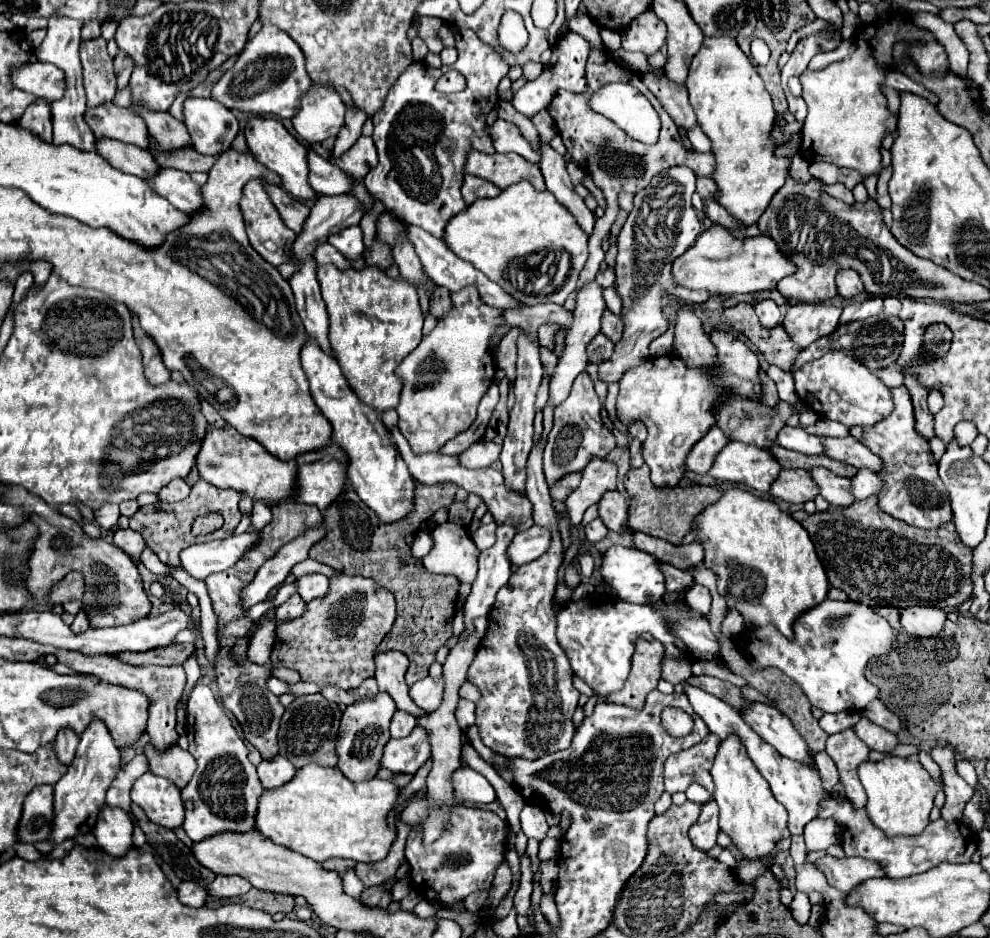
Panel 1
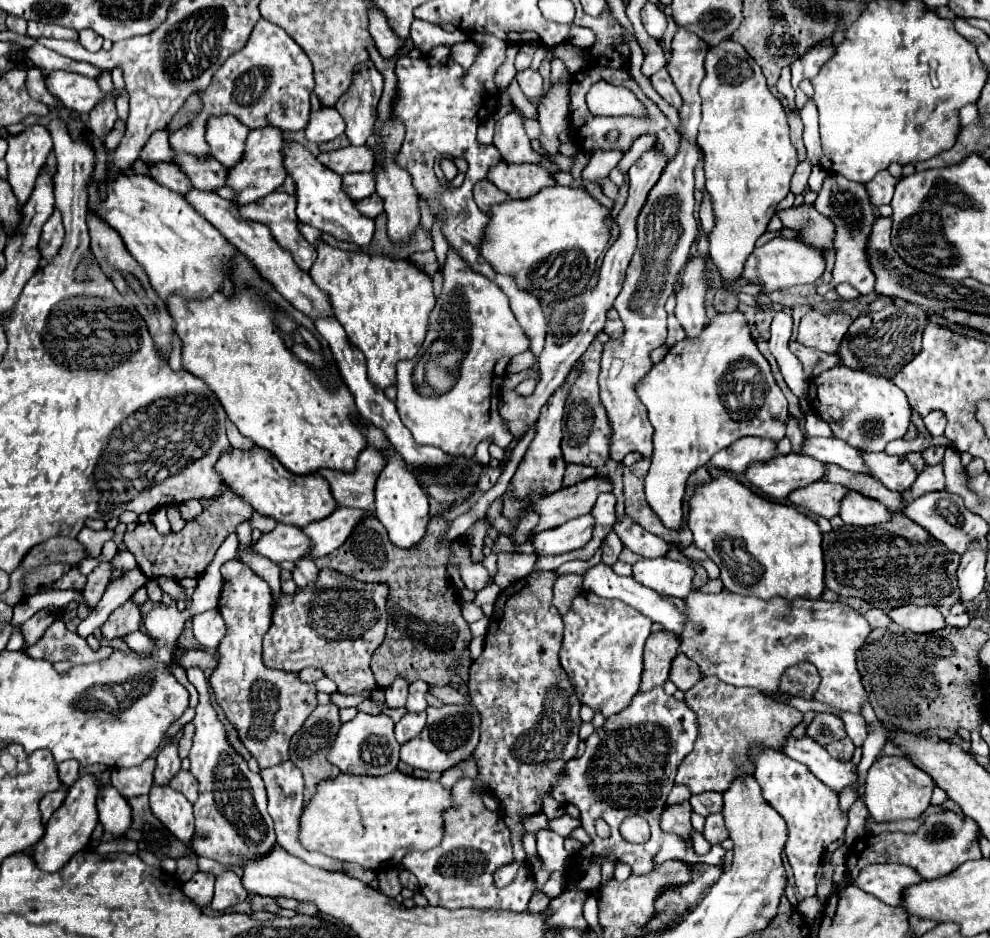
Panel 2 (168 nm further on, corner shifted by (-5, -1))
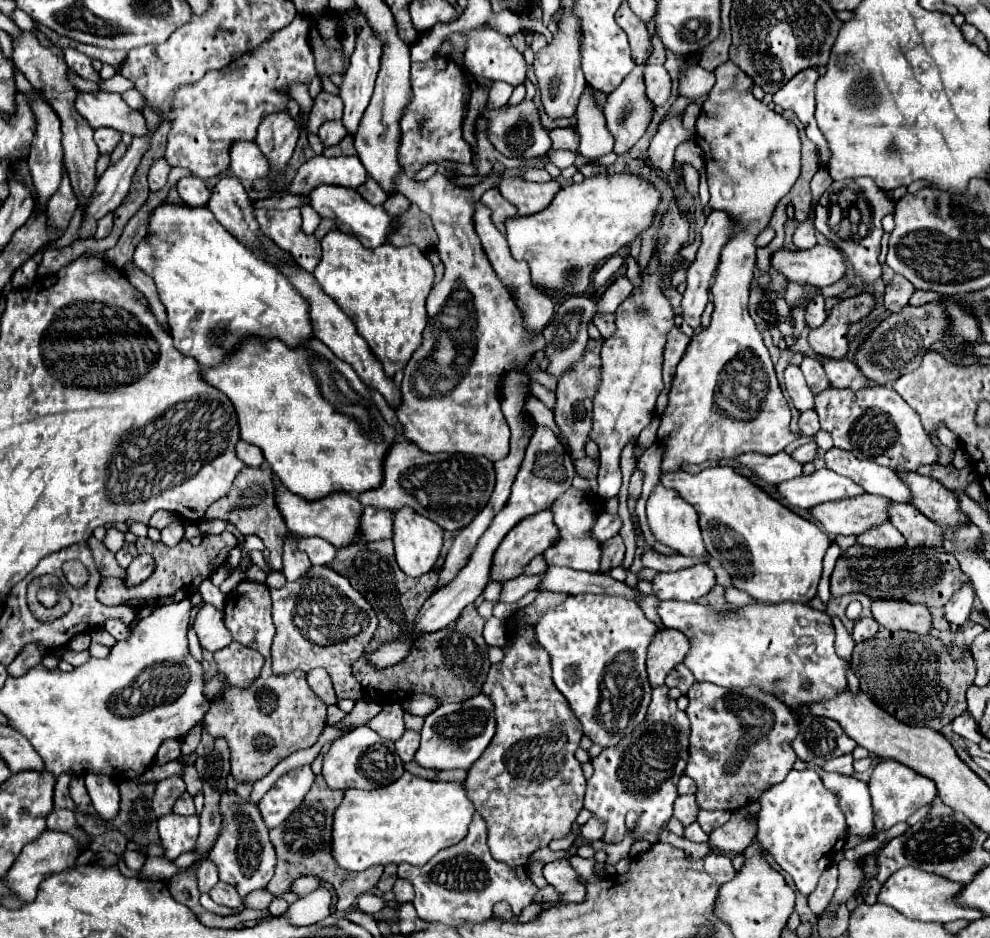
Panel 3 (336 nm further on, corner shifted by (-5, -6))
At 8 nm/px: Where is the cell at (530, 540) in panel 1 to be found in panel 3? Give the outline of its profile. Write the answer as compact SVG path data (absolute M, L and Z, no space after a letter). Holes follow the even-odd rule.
M602 512L602 514L598 516L598 520L594 522L594 526L590 528L588 534L590 534L594 540L604 542L604 540L612 538L614 534L618 534L618 530L620 530L620 518Z

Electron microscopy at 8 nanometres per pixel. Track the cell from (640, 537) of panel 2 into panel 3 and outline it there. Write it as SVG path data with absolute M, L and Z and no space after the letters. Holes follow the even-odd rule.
M650 546L642 552L642 564L646 568L656 570L656 572L676 572L676 570L682 570L682 568L688 568L688 566L700 564L700 562L702 560L692 560L692 558L686 558L686 556L680 556L680 554L664 556Z

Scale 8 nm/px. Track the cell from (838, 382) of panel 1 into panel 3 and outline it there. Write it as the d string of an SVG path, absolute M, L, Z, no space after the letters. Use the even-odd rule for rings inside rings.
M830 386L826 390L822 390L820 394L816 394L814 398L814 410L820 416L820 426L822 430L826 430L836 448L842 450L850 450L856 458L868 458L880 466L888 466L892 470L916 470L922 464L934 464L938 450L936 446L930 442L928 434L924 432L922 424L920 424L920 416L904 402L904 398L888 386L866 386L864 390L850 390L850 388L836 388Z

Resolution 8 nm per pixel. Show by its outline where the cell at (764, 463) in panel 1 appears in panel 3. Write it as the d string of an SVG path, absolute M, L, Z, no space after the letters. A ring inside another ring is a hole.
M820 468L820 470L814 470L812 474L800 474L792 480L780 482L778 492L792 506L812 508L820 502L858 496L864 490L854 480L840 476L834 470Z

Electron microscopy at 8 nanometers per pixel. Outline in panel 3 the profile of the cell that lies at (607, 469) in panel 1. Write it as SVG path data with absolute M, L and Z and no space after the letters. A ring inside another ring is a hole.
M550 508L532 514L528 518L524 518L522 522L518 522L502 540L502 544L498 546L496 554L494 554L494 564L492 564L492 572L490 578L498 580L498 582L506 582L512 580L516 576L522 574L522 568L538 554L542 554L548 546L552 546L558 538L558 526L554 524L554 514Z

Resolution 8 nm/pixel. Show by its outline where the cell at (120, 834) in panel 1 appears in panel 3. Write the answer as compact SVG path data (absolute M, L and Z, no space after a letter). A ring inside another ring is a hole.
M102 774L86 776L86 790L94 810L102 820L114 820L120 810L120 790L116 780Z

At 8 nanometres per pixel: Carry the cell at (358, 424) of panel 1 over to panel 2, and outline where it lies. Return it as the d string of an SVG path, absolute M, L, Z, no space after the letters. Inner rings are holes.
M368 423L364 433L368 437L368 443L382 449L386 453L386 459L388 459L388 465L384 467L384 471L380 473L378 483L376 483L376 517L388 529L388 537L394 545L398 545L400 549L410 549L410 547L418 545L422 541L422 537L426 535L426 527L430 521L428 495L418 485L414 473L406 469L404 459L400 457L400 453L396 453L390 447L390 441L384 437L384 433L378 427Z

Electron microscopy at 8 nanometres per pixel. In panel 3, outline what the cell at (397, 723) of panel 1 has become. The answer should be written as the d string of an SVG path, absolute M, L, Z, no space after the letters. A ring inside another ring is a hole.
M406 730L398 740L396 740L396 752L402 758L402 762L410 762L414 758L414 752L420 746L420 734L416 730Z

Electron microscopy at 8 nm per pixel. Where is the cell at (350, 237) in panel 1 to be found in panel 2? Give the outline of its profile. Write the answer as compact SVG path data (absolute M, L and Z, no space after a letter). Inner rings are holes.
M286 141L284 145L286 151L286 169L292 175L296 183L296 197L298 197L298 219L304 221L304 225L312 225L320 231L326 231L334 235L336 239L356 243L358 247L366 247L372 241L374 235L374 219L362 217L362 213L356 209L356 201L352 201L344 189L342 189L342 177L332 173L328 167L316 161L316 157L306 151L298 143Z

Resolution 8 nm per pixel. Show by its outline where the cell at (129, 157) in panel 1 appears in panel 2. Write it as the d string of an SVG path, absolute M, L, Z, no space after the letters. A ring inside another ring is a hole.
M158 163L150 167L150 177L180 195L186 195L192 189L192 183L188 181L186 173L182 173L182 169L176 163Z

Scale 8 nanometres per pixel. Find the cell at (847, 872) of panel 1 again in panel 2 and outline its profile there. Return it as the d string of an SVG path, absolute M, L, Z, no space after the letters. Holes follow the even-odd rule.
M868 865L862 869L858 879L854 881L856 887L862 891L878 897L888 905L902 905L904 889L910 885L918 885L922 877L908 865Z

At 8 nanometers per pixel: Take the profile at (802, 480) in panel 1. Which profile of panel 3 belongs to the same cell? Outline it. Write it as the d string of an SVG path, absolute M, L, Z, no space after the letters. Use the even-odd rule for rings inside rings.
M860 494L852 498L842 498L836 502L824 502L808 512L814 520L818 520L828 534L852 534L868 530L868 526L876 526L888 520L886 514L888 500L882 496Z

